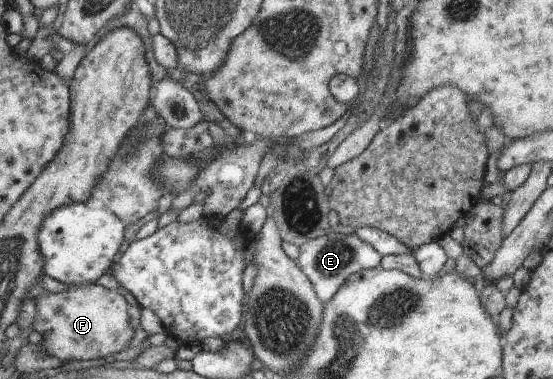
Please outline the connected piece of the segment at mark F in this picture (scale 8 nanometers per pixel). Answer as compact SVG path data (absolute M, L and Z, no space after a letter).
M99 284L71 287L68 291L35 298L36 317L33 328L43 337L42 347L46 353L60 357L60 359L102 359L108 355L124 350L128 341L131 339L134 330L128 325L128 313L126 308L129 306L120 293L105 289Z

